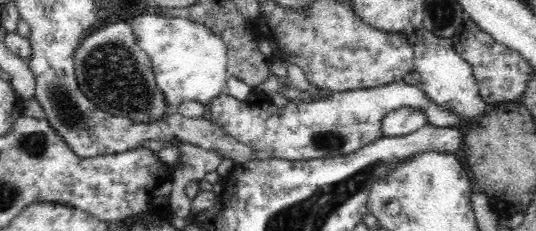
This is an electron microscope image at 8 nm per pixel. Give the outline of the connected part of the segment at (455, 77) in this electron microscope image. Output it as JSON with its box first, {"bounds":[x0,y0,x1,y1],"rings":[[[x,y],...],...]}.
{"bounds":[413,27,490,121],"rings":[[[425,27],[413,34],[414,70],[421,75],[418,87],[436,105],[460,113],[463,121],[475,121],[488,112],[490,105],[482,98],[472,67],[457,53],[452,37],[437,37]]]}

